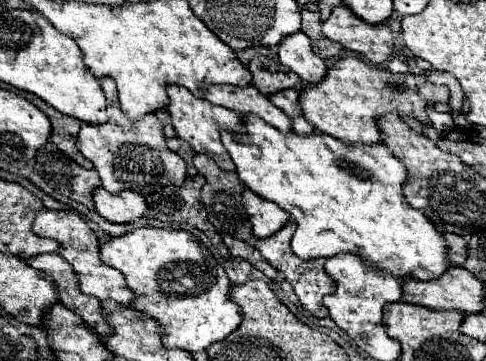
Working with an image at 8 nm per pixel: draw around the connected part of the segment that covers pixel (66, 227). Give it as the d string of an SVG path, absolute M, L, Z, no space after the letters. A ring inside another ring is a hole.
M43 209L43 213L39 213L35 217L33 231L37 235L41 235L41 237L51 237L51 239L55 239L55 241L61 243L63 249L59 251L59 255L73 265L75 273L79 275L81 291L85 295L97 297L101 303L113 299L119 305L125 305L125 307L131 305L133 293L125 285L125 275L121 271L113 269L113 267L103 265L103 261L99 257L99 239L95 237L95 233L91 231L91 227L77 213L73 213L73 211L51 211L51 209Z

